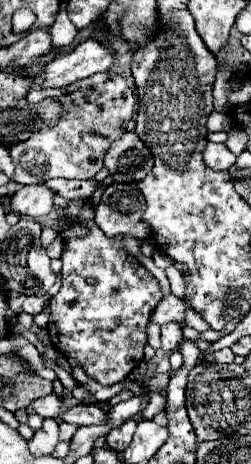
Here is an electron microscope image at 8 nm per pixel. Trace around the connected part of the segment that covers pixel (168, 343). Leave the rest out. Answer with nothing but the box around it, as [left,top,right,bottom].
[161,322,183,352]

